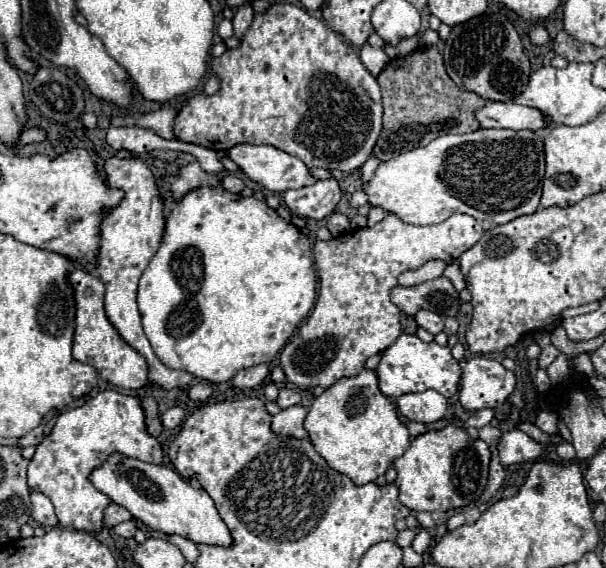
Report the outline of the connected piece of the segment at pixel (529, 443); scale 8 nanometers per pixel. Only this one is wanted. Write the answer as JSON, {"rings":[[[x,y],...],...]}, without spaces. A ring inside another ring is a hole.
{"rings":[[[514,429],[502,435],[498,443],[500,461],[502,465],[514,465],[514,463],[532,463],[538,459],[548,457],[548,447],[542,443],[536,443],[532,437],[528,437],[524,431]]]}

